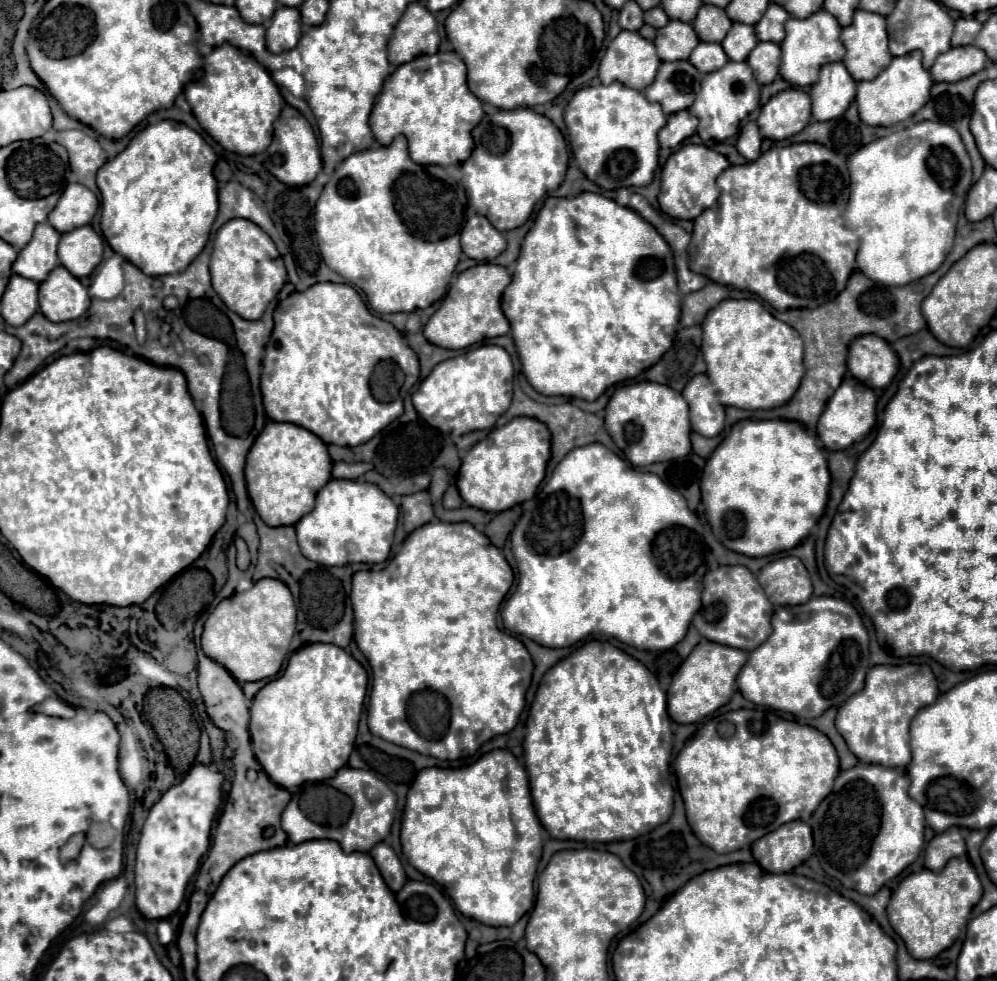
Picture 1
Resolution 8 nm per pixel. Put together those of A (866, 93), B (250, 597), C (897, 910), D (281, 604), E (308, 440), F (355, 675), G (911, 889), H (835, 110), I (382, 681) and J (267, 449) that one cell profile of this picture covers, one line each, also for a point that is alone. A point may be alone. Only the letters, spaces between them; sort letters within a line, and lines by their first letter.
A
B D
C G
E J
F
H
I

